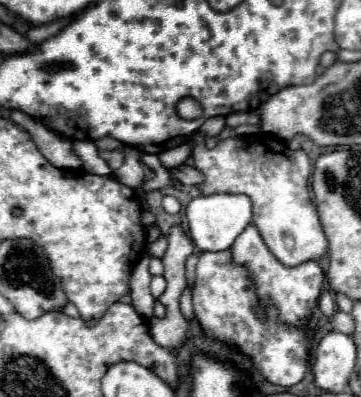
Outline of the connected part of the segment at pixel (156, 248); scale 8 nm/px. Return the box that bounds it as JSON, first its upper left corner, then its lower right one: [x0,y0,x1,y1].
[148,236,168,258]

